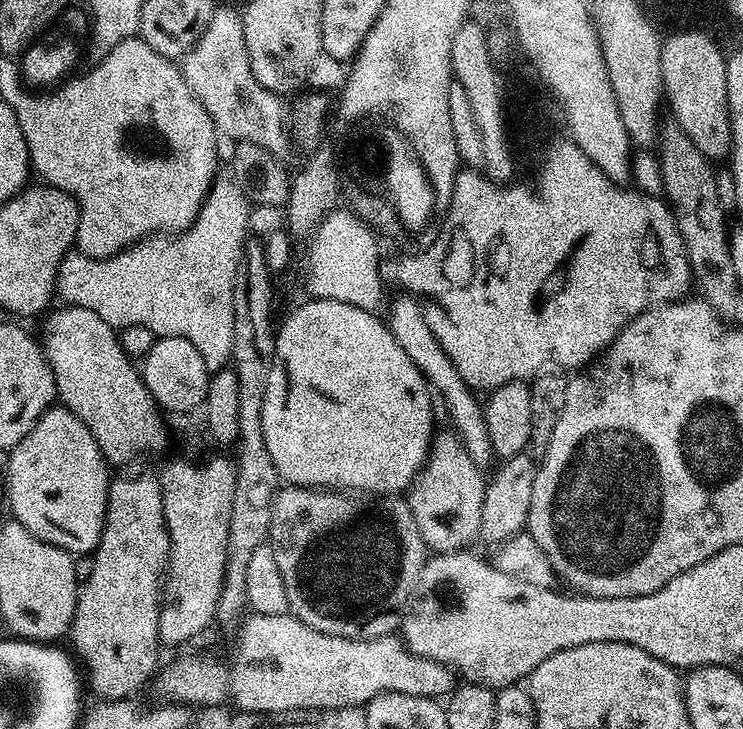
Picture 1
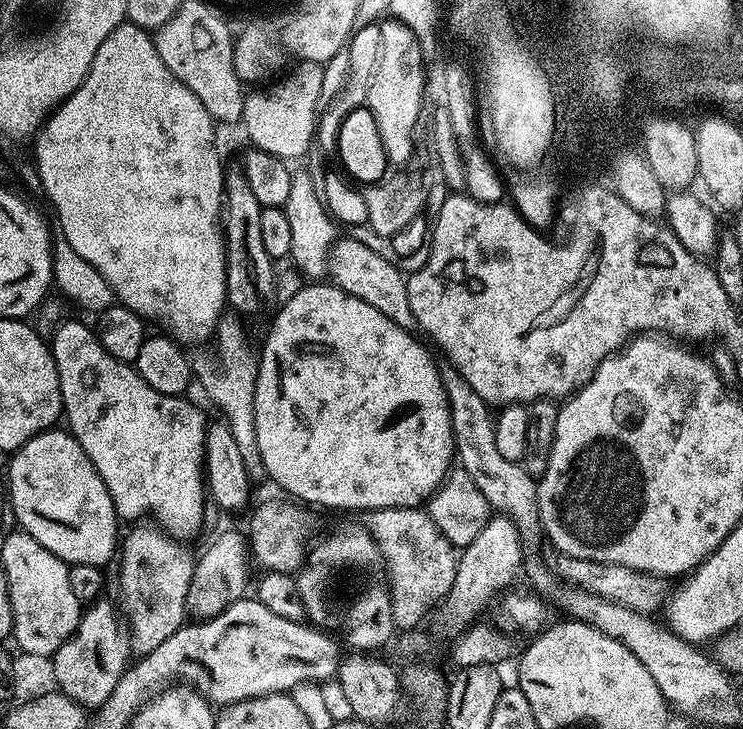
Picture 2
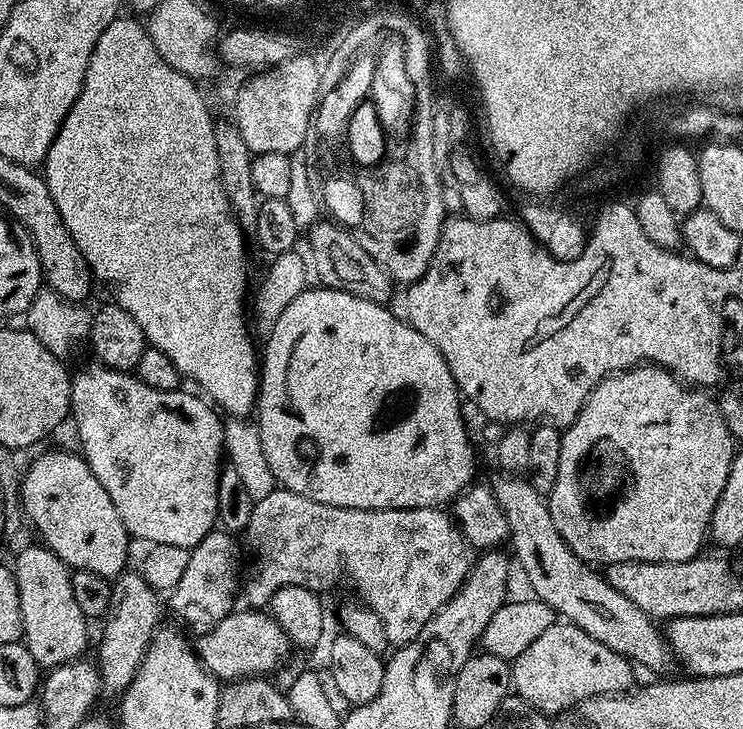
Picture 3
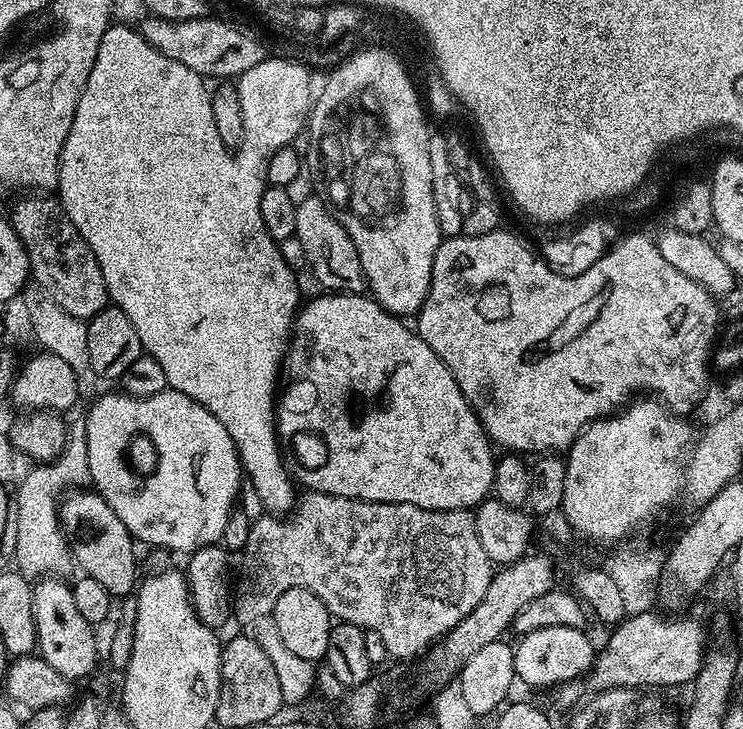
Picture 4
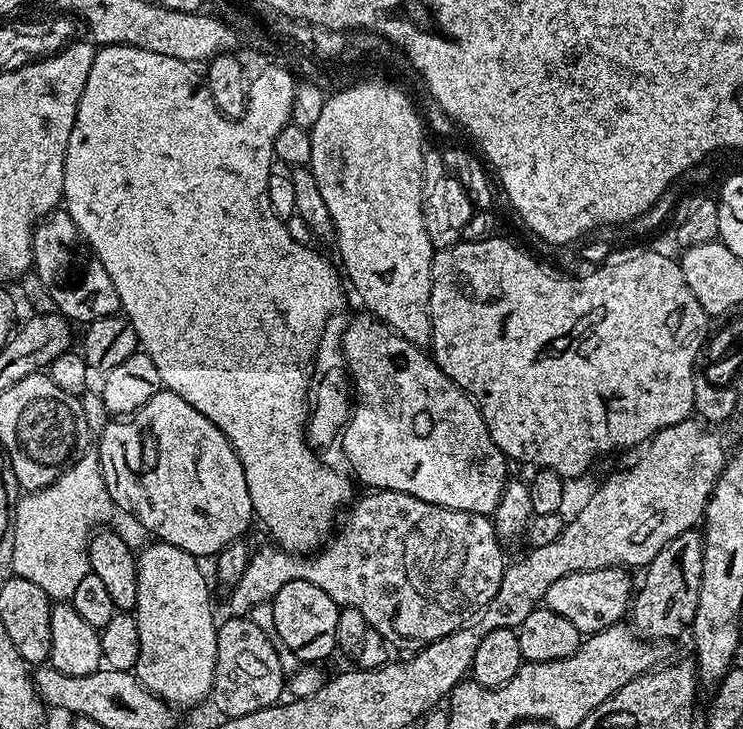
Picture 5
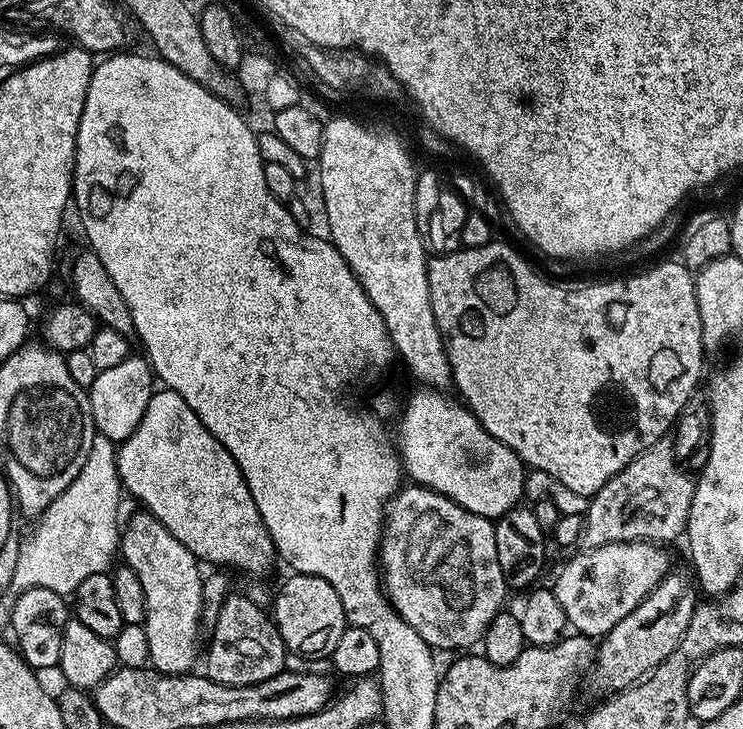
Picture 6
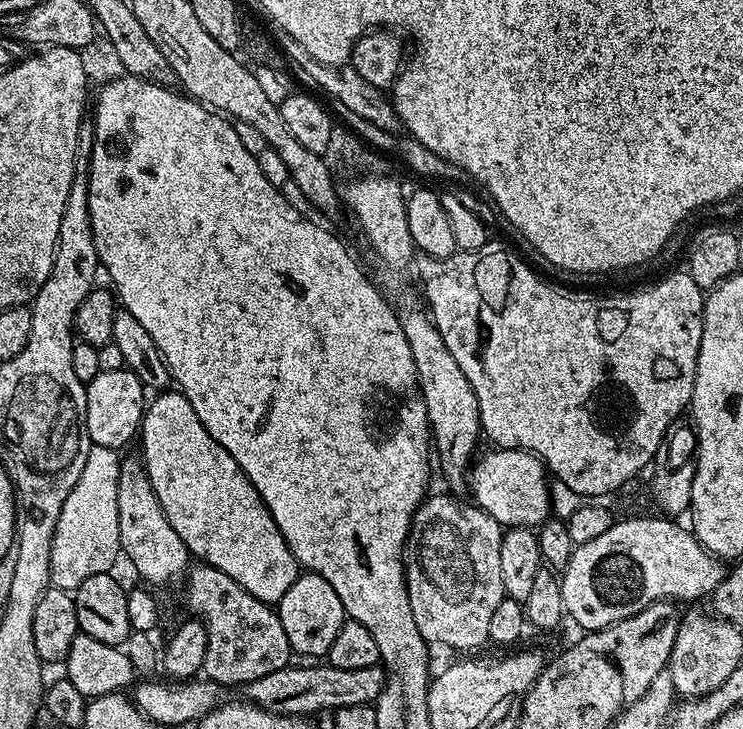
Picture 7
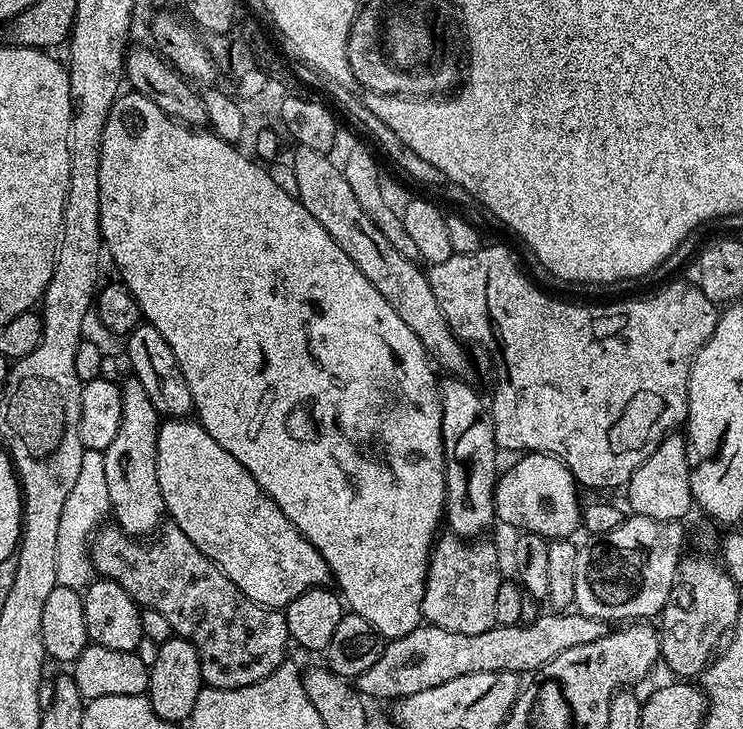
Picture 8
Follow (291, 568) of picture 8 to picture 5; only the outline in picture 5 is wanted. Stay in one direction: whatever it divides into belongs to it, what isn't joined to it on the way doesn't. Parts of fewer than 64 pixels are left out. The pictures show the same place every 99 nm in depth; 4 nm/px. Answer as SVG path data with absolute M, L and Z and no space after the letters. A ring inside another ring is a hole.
M162 390L158 394L154 394L154 398L150 398L150 402L146 402L146 406L139 408L127 419L113 419L105 425L98 445L100 447L102 478L105 479L106 488L110 492L110 498L115 507L120 512L121 510L129 512L146 531L153 532L156 535L153 537L157 541L170 546L178 546L197 558L205 558L204 556L212 558L230 542L241 539L245 535L244 531L251 524L254 524L250 490L246 490L246 474L242 470L242 462L238 462L238 454L232 449L232 444L226 438L226 434L222 434L222 430L218 430L218 426L214 426L214 422L210 422L210 418L206 418L206 414L198 414L198 410L194 410L194 406L190 406L190 402L178 398L178 394Z

